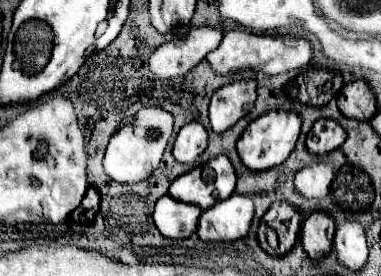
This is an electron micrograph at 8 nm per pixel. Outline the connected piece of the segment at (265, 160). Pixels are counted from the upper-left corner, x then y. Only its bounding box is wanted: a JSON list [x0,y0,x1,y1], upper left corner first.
[237,109,301,171]

